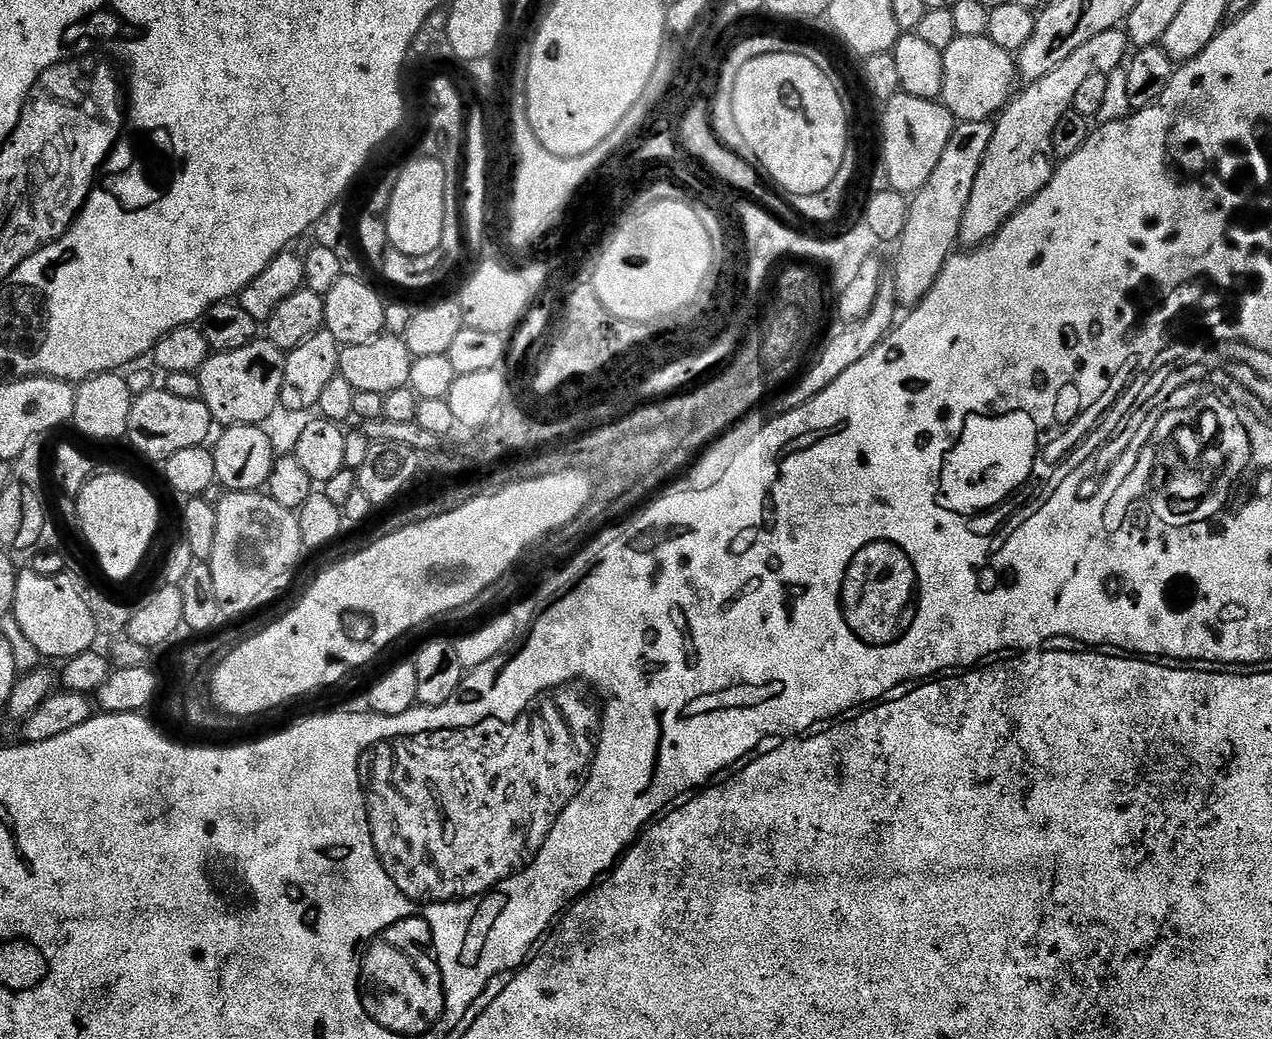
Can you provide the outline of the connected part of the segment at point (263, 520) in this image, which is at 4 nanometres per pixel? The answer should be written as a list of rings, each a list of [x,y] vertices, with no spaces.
[[[225,491],[223,495],[215,501],[218,531],[207,563],[214,574],[221,613],[225,617],[244,616],[266,607],[291,586],[300,555],[305,555],[306,549],[299,515],[286,506],[278,506],[267,491]]]

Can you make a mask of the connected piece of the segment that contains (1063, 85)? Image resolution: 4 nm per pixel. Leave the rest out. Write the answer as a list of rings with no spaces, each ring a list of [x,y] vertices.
[[[1111,28],[1102,34],[1094,34],[1090,42],[1082,42],[1082,46],[1078,46],[1078,50],[1070,54],[1070,58],[1064,59],[1059,66],[1054,66],[1054,70],[1050,70],[1046,78],[1033,80],[1024,86],[1024,89],[1021,87],[1005,104],[1003,112],[999,113],[995,121],[994,138],[990,138],[990,146],[986,146],[982,166],[978,166],[978,178],[974,178],[974,190],[970,190],[970,202],[966,202],[966,210],[962,214],[962,230],[959,239],[961,245],[987,244],[1023,204],[1031,202],[1048,185],[1054,171],[1052,143],[1054,142],[1054,125],[1057,124],[1058,118],[1072,111],[1074,94],[1078,91],[1078,86],[1082,86],[1084,79],[1090,78],[1090,74],[1095,72],[1107,74],[1121,67],[1129,52],[1130,41],[1127,31]]]

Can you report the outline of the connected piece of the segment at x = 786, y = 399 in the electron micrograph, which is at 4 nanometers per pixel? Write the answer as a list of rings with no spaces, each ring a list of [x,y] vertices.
[[[892,278],[881,279],[880,289],[874,298],[874,306],[870,306],[870,310],[865,312],[863,316],[853,319],[851,321],[853,324],[846,325],[841,332],[834,333],[825,342],[820,357],[812,365],[809,363],[803,369],[802,375],[795,381],[797,384],[794,385],[795,383],[793,383],[787,389],[789,392],[785,396],[777,395],[775,397],[775,400],[777,399],[775,411],[783,414],[795,408],[800,408],[814,398],[818,398],[818,394],[822,394],[822,390],[826,390],[826,386],[832,385],[836,379],[842,378],[842,374],[846,374],[846,370],[850,370],[850,366],[862,362],[862,358],[866,358],[866,354],[870,354],[870,350],[874,350],[874,346],[881,344],[892,331],[898,320],[896,310],[898,311],[898,303],[895,296],[895,282]]]

